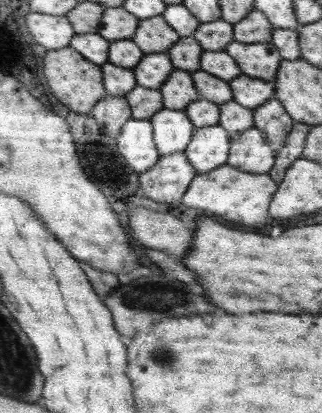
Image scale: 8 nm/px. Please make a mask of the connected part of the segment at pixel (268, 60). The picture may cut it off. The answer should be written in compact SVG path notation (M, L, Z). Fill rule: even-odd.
M272 40L250 44L233 41L228 44L225 52L235 59L242 73L258 79L270 79L273 83L276 82L277 71L284 61Z

